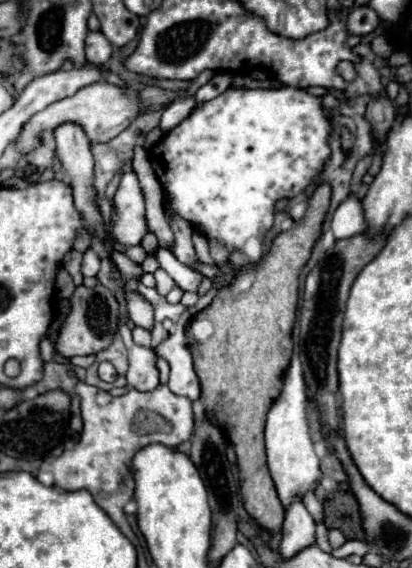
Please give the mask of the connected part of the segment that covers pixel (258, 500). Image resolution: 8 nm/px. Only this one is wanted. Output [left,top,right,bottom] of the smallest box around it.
[189,183,331,551]

